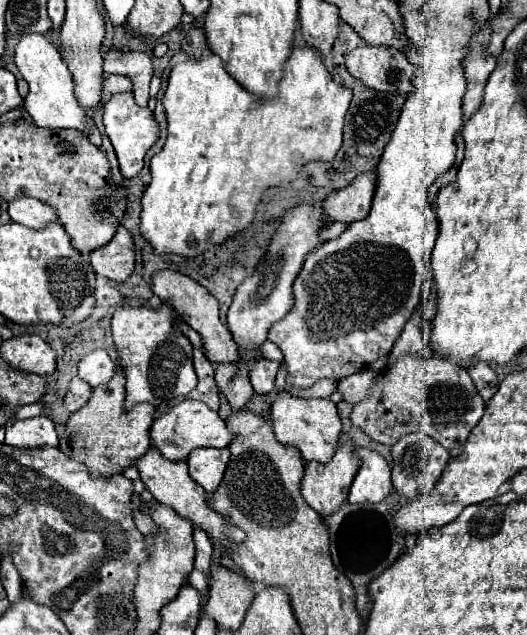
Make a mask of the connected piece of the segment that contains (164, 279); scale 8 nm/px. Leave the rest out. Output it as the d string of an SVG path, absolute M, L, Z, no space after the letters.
M159 270L151 276L151 290L161 298L161 300L171 300L173 308L179 312L179 316L203 336L205 342L205 352L207 358L213 364L219 362L237 362L237 344L233 340L233 334L229 332L229 328L219 320L219 304L217 300L195 280L191 280L185 274L179 274L175 270Z

